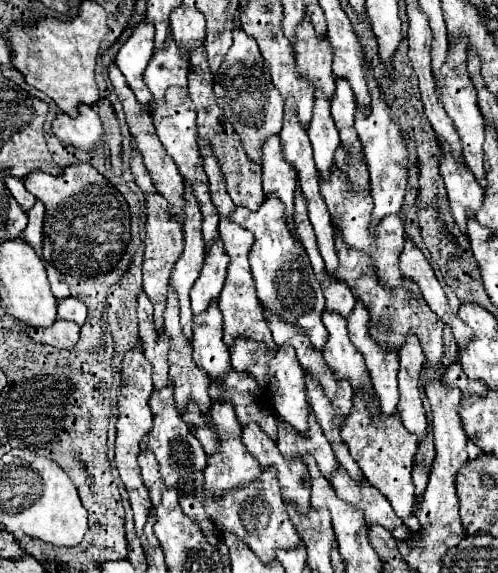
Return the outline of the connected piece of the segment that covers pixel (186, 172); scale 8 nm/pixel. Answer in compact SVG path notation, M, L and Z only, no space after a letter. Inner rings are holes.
M168 36L168 40L164 42L164 48L154 52L152 60L148 62L148 68L144 72L144 82L148 84L148 88L152 90L152 96L154 96L152 118L154 118L158 138L164 144L166 152L176 162L182 178L194 188L194 198L198 200L200 212L202 212L202 238L204 238L204 244L210 248L214 244L214 240L218 238L218 212L216 212L214 204L210 202L208 180L202 170L202 156L200 156L198 144L196 144L196 112L192 108L192 100L188 96L188 86L186 86L188 72L190 72L188 60L184 60L184 56L180 56L180 52L176 52L176 44L172 44L172 36Z

